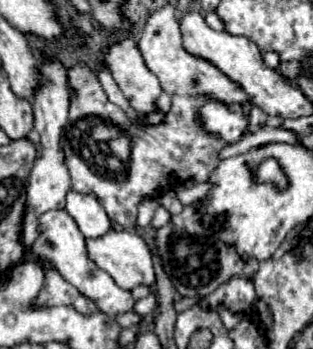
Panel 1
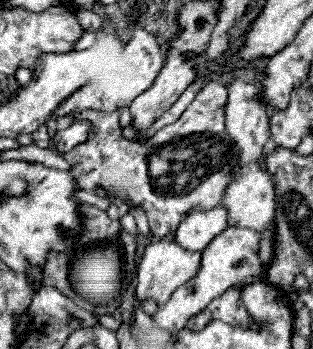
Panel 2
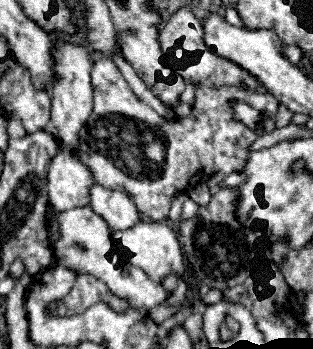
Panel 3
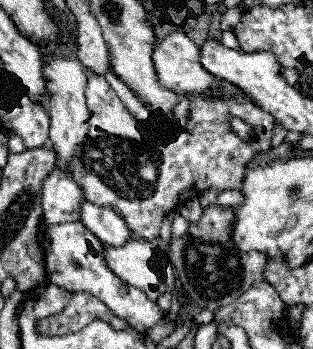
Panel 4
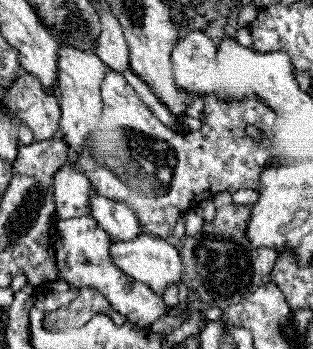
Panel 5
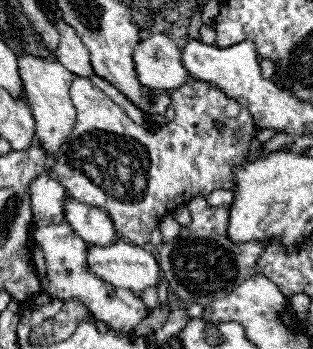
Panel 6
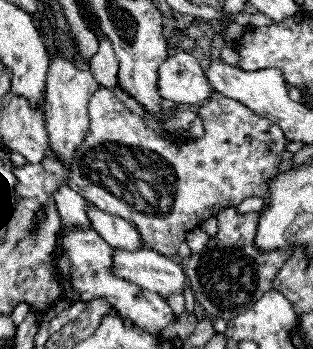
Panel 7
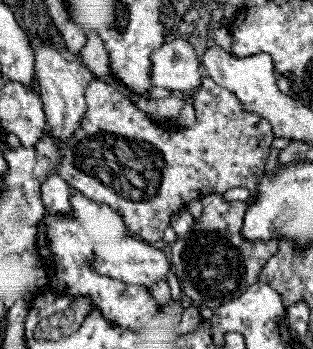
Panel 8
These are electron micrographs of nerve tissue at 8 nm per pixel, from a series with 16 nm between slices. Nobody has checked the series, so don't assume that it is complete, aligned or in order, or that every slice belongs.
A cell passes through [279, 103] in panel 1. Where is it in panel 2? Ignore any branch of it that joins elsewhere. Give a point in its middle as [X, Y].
[57, 75]

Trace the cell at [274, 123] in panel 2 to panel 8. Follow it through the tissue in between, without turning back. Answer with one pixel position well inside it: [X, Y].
[16, 109]

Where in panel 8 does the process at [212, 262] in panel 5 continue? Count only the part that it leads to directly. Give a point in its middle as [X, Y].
[218, 266]

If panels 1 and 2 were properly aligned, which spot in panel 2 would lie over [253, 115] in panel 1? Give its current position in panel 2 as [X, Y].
[45, 131]

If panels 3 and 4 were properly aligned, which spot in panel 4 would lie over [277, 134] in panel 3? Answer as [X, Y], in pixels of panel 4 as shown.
[272, 152]

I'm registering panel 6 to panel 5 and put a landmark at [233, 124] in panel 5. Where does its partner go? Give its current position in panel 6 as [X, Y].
[197, 118]

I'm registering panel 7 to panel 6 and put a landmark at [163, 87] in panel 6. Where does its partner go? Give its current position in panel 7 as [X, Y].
[188, 102]

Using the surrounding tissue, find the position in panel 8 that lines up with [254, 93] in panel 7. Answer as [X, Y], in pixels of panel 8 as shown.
[245, 81]

